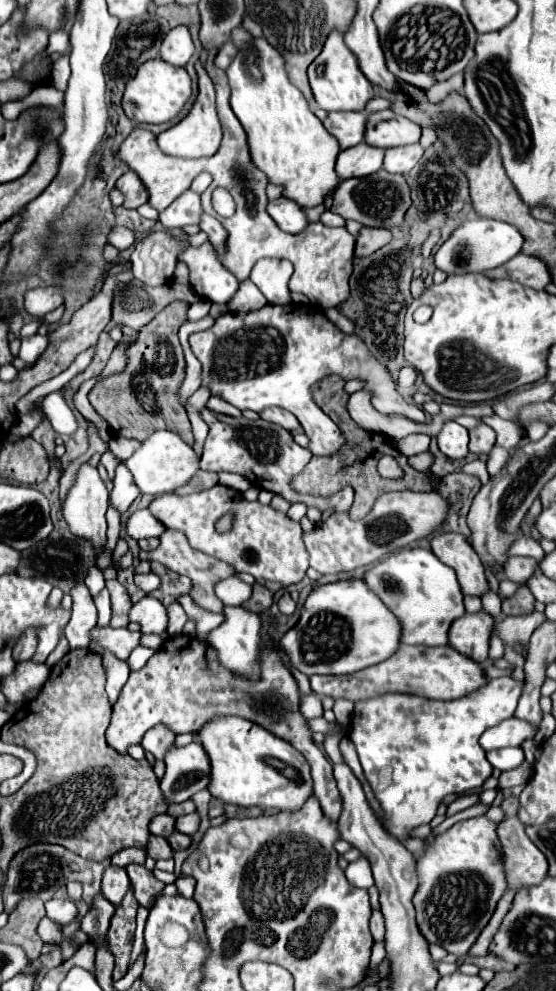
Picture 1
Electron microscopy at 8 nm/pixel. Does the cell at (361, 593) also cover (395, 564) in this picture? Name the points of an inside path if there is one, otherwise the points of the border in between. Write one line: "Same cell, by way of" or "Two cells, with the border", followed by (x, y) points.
Two cells, with the border (363, 578), (371, 587), (371, 590), (374, 590), (375, 594), (378, 594), (379, 598), (383, 599), (388, 609), (391, 609), (391, 612), (396, 616)

